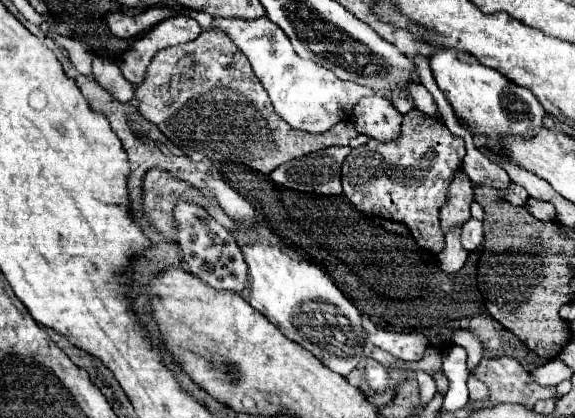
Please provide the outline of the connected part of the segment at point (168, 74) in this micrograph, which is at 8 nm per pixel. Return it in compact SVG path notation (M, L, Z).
M205 30L199 38L163 48L155 54L147 68L147 78L143 84L137 86L135 98L141 102L139 112L153 124L161 128L161 132L185 152L185 156L193 160L209 158L219 162L237 162L245 164L261 174L269 174L273 168L293 160L301 158L309 152L329 148L329 146L347 146L353 136L357 136L355 126L351 122L339 122L331 130L323 134L303 134L301 130L295 130L287 126L285 120L281 120L275 112L267 92L261 86L259 78L253 74L251 64L241 54L241 50L227 38L221 30Z

